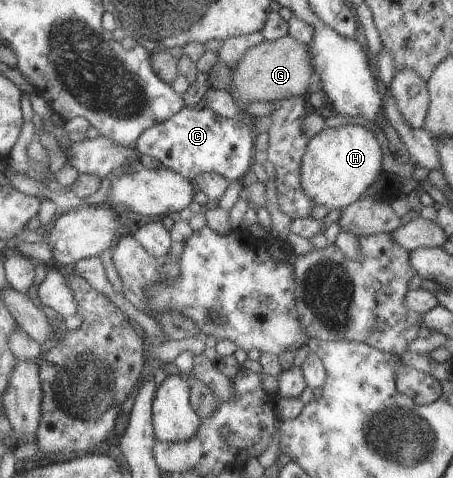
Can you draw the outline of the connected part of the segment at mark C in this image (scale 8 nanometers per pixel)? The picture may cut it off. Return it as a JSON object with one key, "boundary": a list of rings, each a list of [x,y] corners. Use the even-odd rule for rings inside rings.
{"boundary":[[[184,106],[174,117],[148,128],[136,143],[139,153],[146,153],[162,163],[162,166],[181,173],[194,181],[195,177],[206,172],[214,172],[227,180],[241,179],[250,170],[250,159],[256,149],[252,143],[252,131],[242,121],[221,117],[208,107]]]}

